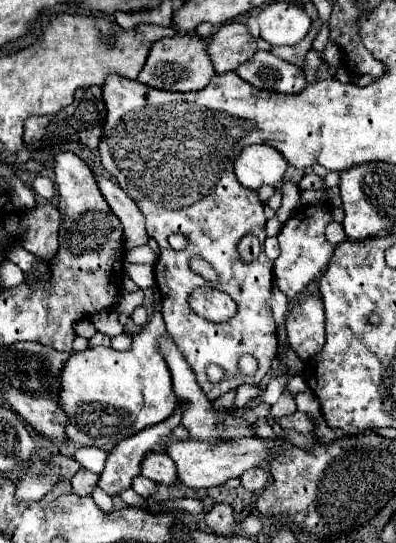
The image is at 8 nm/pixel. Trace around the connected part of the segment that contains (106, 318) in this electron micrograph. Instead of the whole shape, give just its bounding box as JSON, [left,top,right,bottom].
[90,311,124,337]

